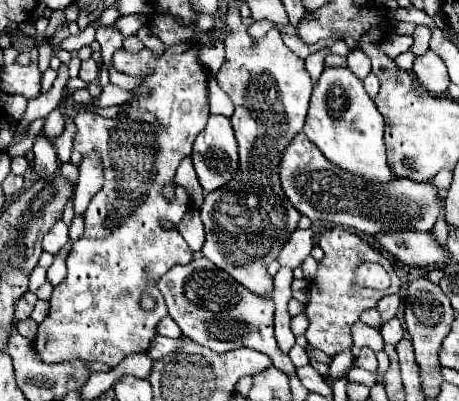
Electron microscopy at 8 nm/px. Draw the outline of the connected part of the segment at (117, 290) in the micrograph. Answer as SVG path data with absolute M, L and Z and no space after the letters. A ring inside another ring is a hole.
M198 33L190 43L178 43L166 47L164 55L156 57L152 51L144 49L142 53L127 53L121 48L114 55L114 67L132 77L144 77L144 83L138 87L142 93L134 103L128 103L126 111L114 119L100 117L96 113L80 111L74 117L76 135L74 149L82 155L98 151L104 161L104 187L92 197L86 213L84 213L84 235L72 245L72 251L66 259L68 277L64 283L54 287L50 297L50 313L44 323L38 327L38 337L34 339L34 347L44 363L62 363L70 359L82 361L102 361L110 367L116 367L130 353L146 353L150 341L156 335L156 325L162 317L168 315L162 293L150 281L158 281L170 267L178 263L190 263L192 251L186 245L184 237L178 233L176 223L190 209L190 197L184 187L174 185L176 199L168 203L162 197L162 187L174 181L176 169L184 157L192 153L192 143L196 135L206 125L210 115L208 111L208 75L198 63L198 49L208 43L208 33ZM170 217L174 229L160 229L160 219ZM148 293L156 299L154 311L144 311L140 307L140 297Z

